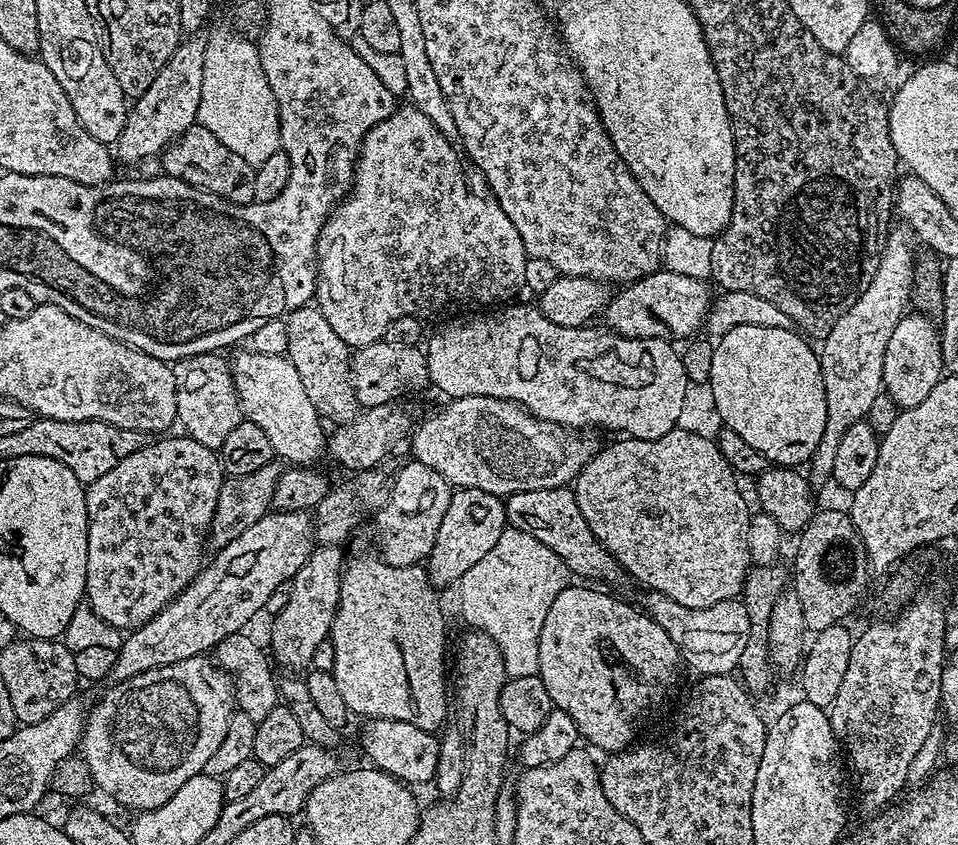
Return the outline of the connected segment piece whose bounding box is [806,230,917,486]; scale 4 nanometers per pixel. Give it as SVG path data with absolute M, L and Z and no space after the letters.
M907 231L887 233L884 251L880 254L878 270L862 294L834 322L834 330L818 348L822 382L826 390L826 430L822 430L822 442L814 450L806 468L806 475L813 485L829 483L834 470L834 457L838 454L838 442L850 426L861 423L867 417L874 398L882 394L882 361L886 358L886 345L894 334L894 326L909 311L908 300L913 299L914 274L917 257L912 256L914 240Z

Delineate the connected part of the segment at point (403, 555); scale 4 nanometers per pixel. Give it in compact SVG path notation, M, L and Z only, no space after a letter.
M409 462L396 477L391 477L384 507L374 516L382 559L390 566L423 565L434 550L434 538L438 538L438 526L442 526L453 491L453 485L438 470L425 464Z

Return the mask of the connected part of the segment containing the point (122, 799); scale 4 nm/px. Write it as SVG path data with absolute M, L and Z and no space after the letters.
M203 655L146 670L109 689L87 713L79 755L90 766L93 785L99 791L101 788L110 799L137 813L152 811L170 801L190 778L203 773L206 762L218 750L234 711L233 682L219 664Z

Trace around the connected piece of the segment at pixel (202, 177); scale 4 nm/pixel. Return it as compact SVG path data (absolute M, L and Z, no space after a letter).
M193 126L186 130L162 153L163 171L195 188L218 194L229 204L250 204L254 201L254 165L238 158L230 146L222 146L210 130Z

